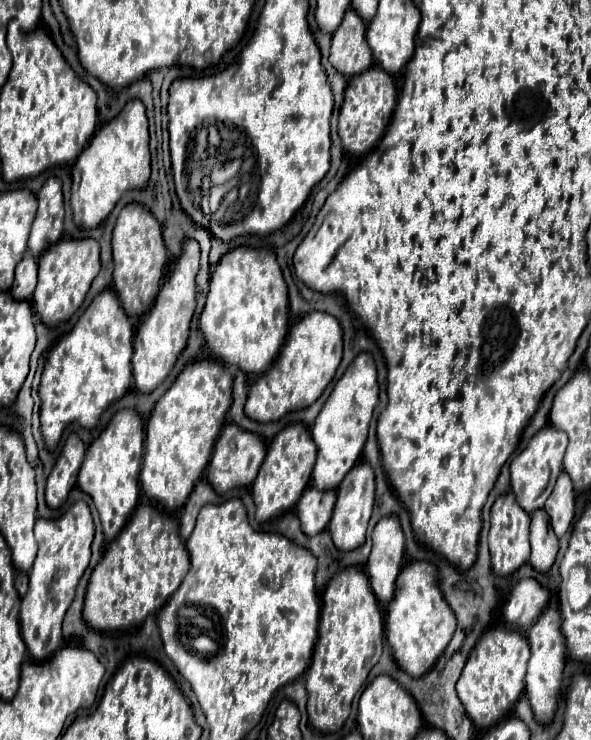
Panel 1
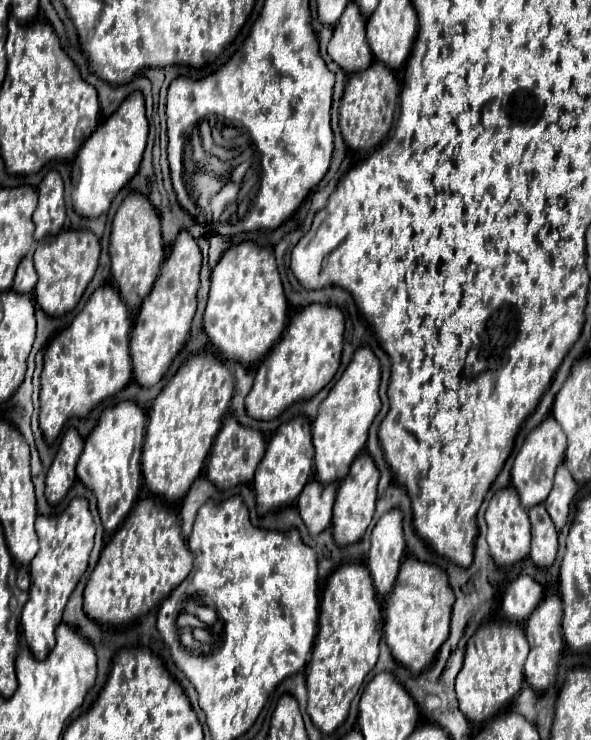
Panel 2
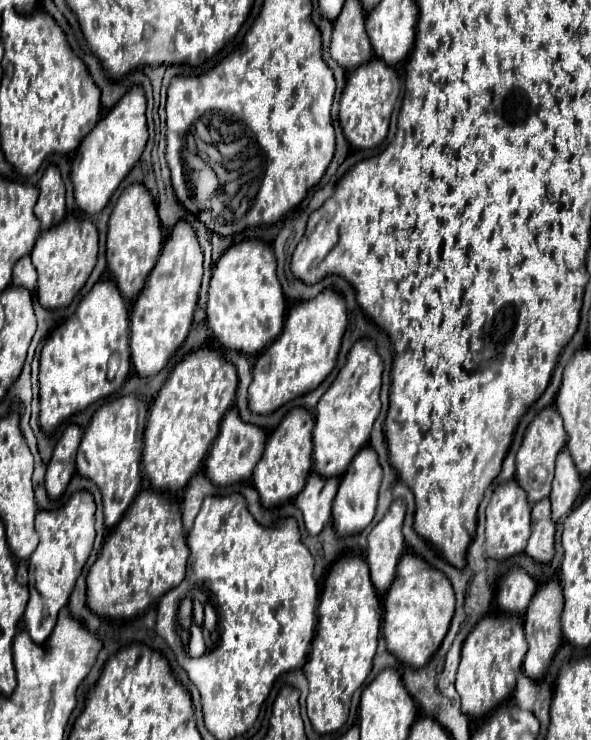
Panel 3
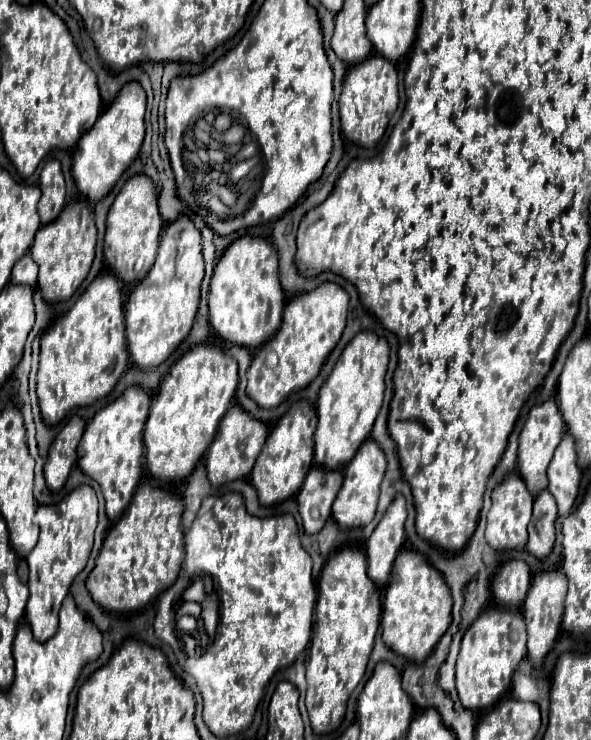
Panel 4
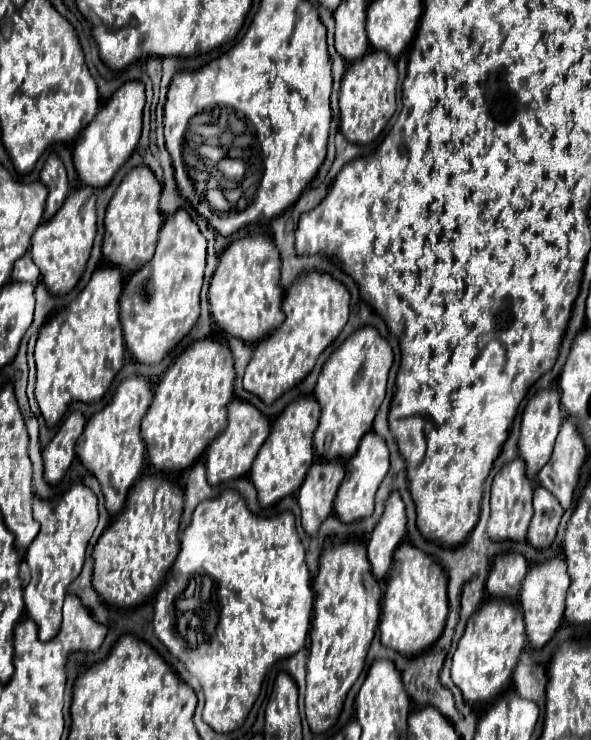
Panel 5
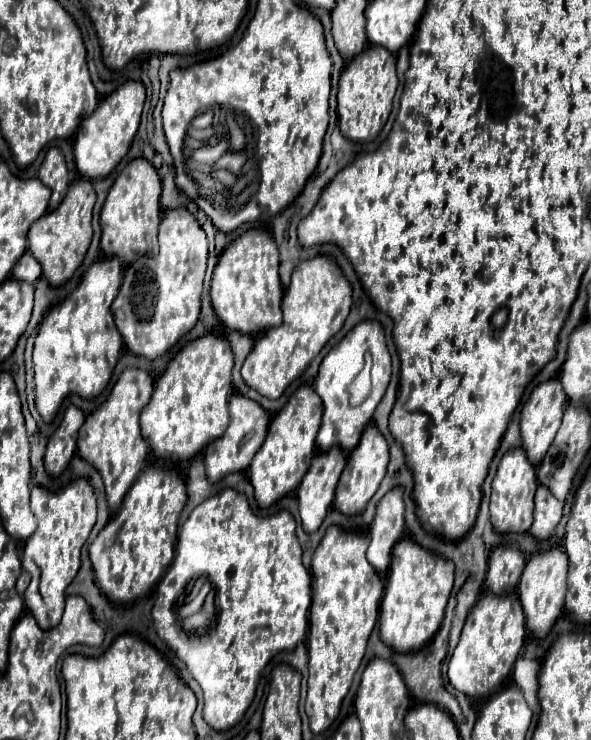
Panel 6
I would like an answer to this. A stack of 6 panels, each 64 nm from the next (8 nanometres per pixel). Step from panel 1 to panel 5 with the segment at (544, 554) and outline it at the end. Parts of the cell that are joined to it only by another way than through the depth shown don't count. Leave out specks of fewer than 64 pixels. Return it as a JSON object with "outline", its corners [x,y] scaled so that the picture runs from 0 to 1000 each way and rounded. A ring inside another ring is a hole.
{"outline":[[[910,657],[904,662],[904,697],[893,711],[893,735],[907,743],[924,743],[941,727],[951,695],[948,678],[920,657]]]}

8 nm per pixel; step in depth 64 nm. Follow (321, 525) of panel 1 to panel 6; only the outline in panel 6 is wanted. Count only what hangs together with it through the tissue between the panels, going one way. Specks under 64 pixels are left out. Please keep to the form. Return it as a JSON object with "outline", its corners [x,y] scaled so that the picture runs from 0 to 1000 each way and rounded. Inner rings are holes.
{"outline":[[[562,608],[555,614],[538,614],[525,635],[518,638],[501,670],[508,684],[511,711],[521,722],[535,719],[552,700],[552,692],[562,686],[569,654],[585,627],[585,614]]]}

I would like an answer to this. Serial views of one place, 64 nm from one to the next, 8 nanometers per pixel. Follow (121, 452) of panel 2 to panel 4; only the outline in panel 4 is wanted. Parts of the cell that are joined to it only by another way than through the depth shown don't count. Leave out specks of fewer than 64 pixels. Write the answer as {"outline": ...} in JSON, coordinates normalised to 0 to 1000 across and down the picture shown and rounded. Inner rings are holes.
{"outline":[[[234,522],[217,524],[206,532],[203,546],[196,546],[193,541],[190,546],[162,557],[132,600],[132,630],[146,643],[152,643],[169,654],[169,662],[179,673],[179,695],[190,705],[200,703],[213,689],[213,684],[220,681],[240,641],[240,616],[244,616],[240,581],[250,565],[250,551],[254,551],[254,535]]]}

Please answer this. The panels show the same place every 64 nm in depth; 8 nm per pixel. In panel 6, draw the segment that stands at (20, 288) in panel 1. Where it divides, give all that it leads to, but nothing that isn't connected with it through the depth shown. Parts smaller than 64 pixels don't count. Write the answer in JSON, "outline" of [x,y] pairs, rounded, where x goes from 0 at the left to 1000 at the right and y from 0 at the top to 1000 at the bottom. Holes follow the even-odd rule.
{"outline":[[[44,341],[20,362],[20,376],[27,376],[27,378],[41,378],[41,381],[58,384],[68,373],[71,373],[71,362],[51,341]]]}

